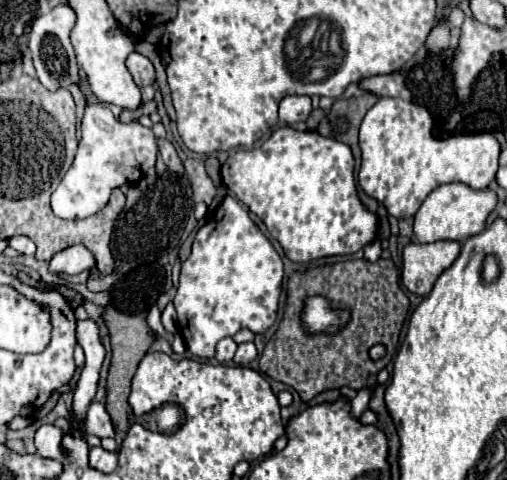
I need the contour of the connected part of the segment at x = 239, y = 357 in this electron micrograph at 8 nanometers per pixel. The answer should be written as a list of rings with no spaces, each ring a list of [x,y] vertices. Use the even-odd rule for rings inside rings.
[[[242,343],[242,345],[238,345],[238,351],[234,355],[234,363],[248,365],[252,359],[256,359],[256,355],[258,355],[258,351],[256,351],[254,343]]]

